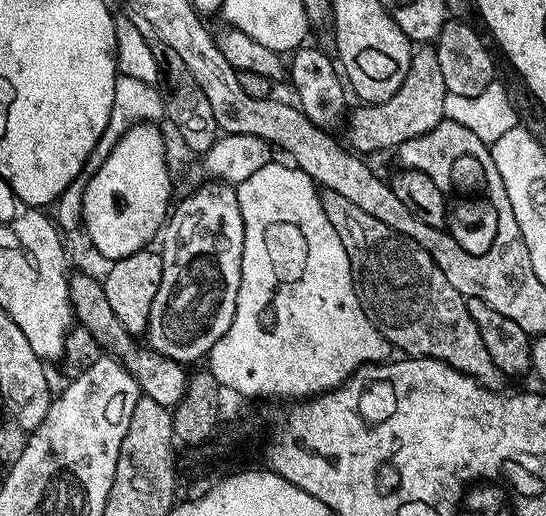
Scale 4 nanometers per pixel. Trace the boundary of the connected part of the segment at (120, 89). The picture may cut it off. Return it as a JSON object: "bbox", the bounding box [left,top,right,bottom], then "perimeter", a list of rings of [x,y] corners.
{"bbox":[53,73,165,233],"perimeter":[[[120,73],[116,77],[113,107],[110,110],[109,122],[106,123],[106,128],[102,132],[101,138],[98,139],[97,144],[90,152],[89,158],[84,164],[84,172],[77,175],[73,182],[67,184],[65,191],[56,200],[53,216],[56,221],[56,227],[60,231],[67,233],[80,229],[83,219],[84,188],[90,180],[90,175],[96,173],[101,168],[102,163],[112,153],[113,146],[123,137],[124,133],[133,125],[142,123],[143,121],[159,122],[159,119],[162,121],[165,115],[165,101],[162,93],[154,85],[138,81],[137,78],[132,78],[123,73]]]}

